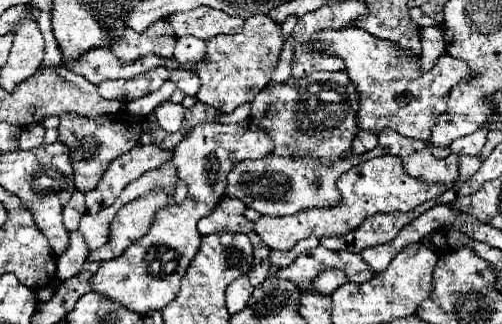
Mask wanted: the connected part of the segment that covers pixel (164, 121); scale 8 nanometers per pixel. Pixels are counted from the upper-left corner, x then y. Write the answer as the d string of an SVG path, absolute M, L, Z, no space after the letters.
M167 99L157 109L151 111L151 117L157 119L161 129L177 131L183 123L183 113L185 113L185 107L181 103L173 103L171 99Z

